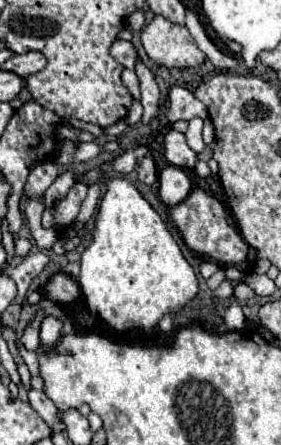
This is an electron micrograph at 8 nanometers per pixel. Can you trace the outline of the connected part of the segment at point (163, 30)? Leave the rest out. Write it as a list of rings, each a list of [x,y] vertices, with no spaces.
[[[154,16],[142,30],[142,46],[152,62],[166,68],[194,68],[206,60],[188,28],[172,24],[164,16]]]

